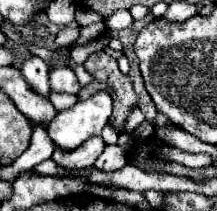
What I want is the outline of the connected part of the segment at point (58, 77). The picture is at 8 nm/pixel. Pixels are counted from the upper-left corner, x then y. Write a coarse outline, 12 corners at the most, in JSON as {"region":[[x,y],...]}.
{"region":[[72,68],[50,72],[50,84],[56,92],[78,94],[80,84]]}

